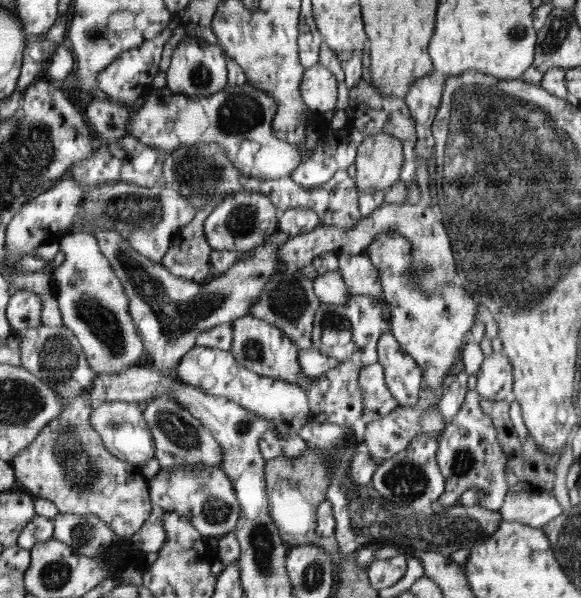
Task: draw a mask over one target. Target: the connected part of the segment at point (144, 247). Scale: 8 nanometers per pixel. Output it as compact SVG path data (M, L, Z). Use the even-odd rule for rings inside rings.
M171 187L168 189L156 189L160 206L162 206L162 220L156 224L152 232L144 232L144 230L137 230L126 240L130 242L133 249L140 252L141 256L148 256L153 262L161 262L165 253L171 245L171 240L176 237L180 229L184 225L188 225L196 215L194 206L187 202L178 191L174 191Z

